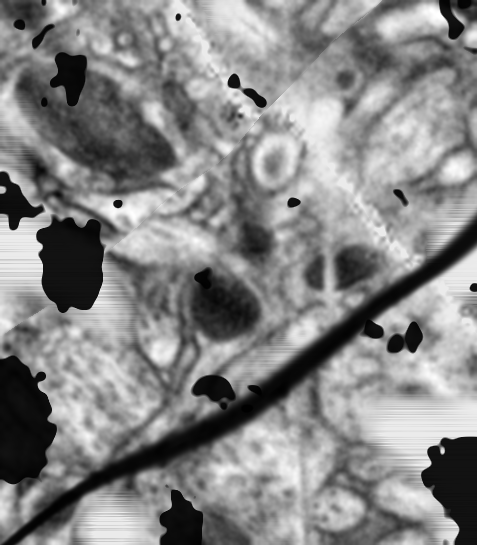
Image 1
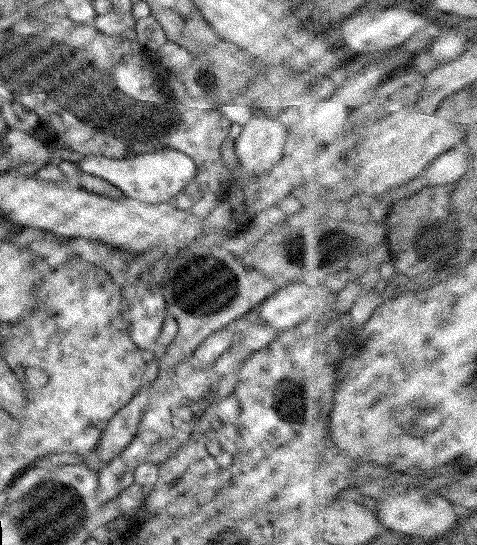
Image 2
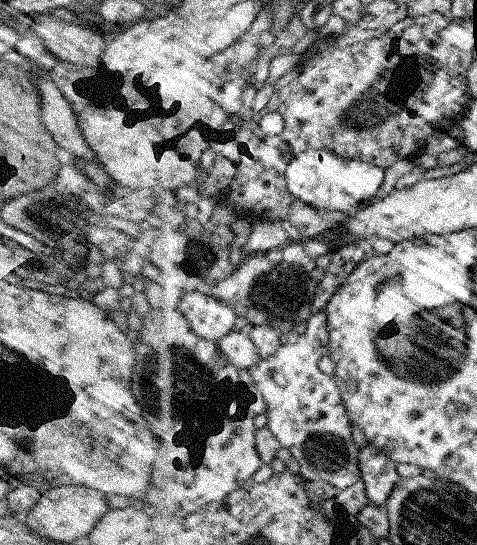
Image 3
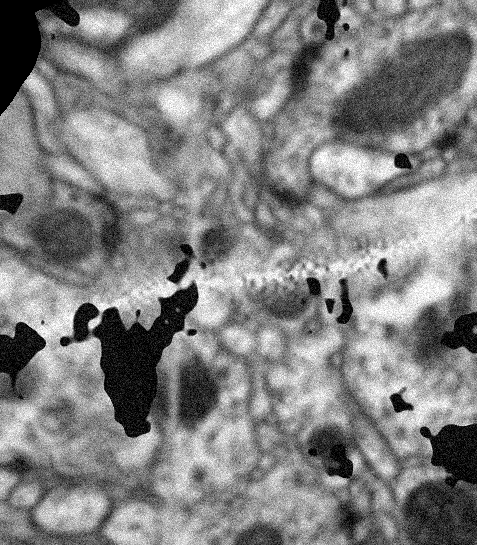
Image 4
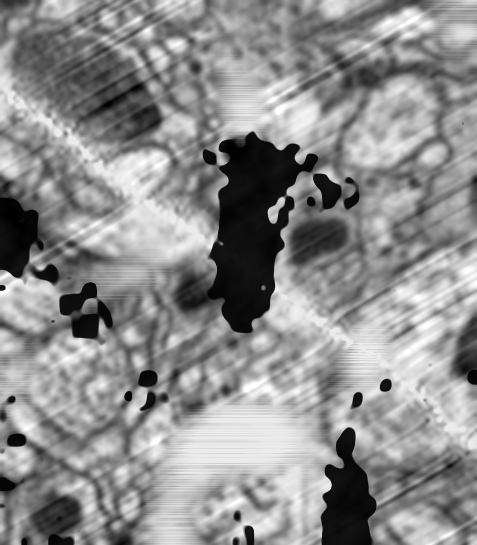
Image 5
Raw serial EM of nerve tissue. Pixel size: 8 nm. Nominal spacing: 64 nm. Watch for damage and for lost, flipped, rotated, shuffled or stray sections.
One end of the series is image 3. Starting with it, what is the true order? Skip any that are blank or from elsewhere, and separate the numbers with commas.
3, 4, 2, 1, 5

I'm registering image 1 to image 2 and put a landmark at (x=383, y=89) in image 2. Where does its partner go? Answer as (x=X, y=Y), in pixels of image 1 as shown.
(x=416, y=82)

